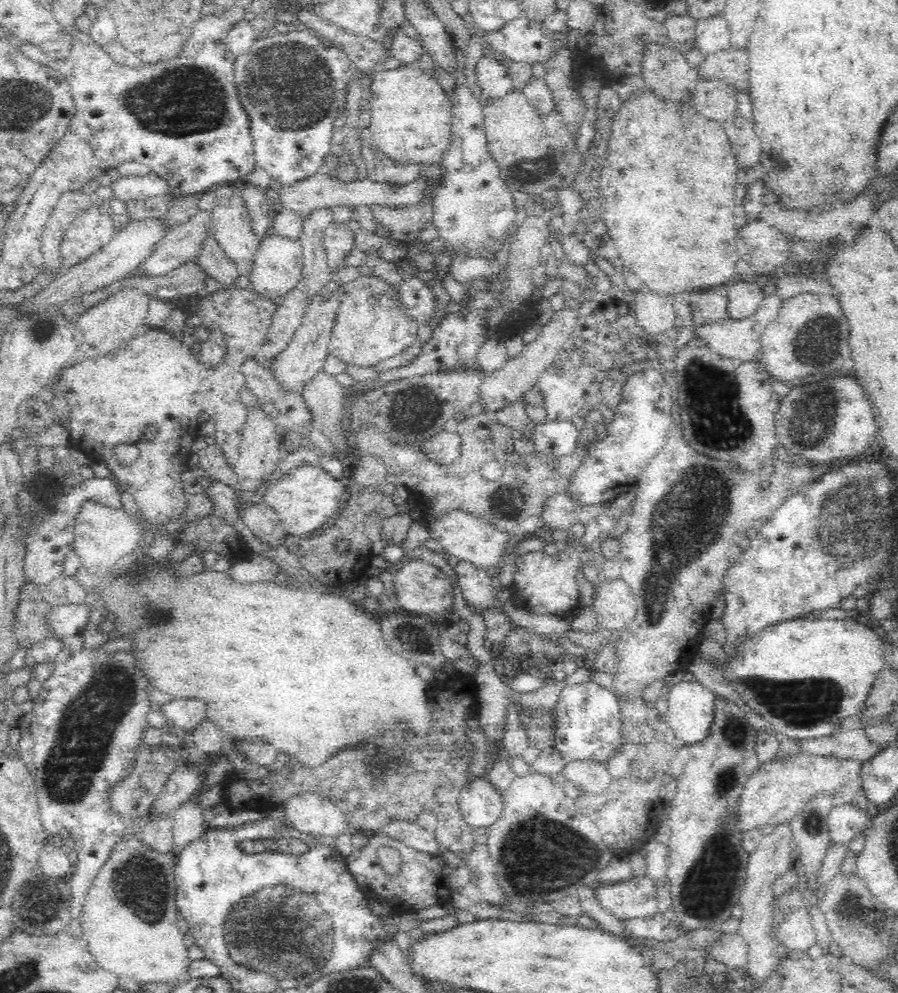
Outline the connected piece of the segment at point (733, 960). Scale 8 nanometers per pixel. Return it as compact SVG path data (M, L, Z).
M739 932L728 933L723 934L720 940L712 945L709 954L719 963L722 962L728 970L740 972L747 965L748 947Z

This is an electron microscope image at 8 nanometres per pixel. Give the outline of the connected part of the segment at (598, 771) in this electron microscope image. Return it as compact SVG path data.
M595 758L568 760L562 772L568 782L574 782L580 790L604 790L613 778L607 762Z

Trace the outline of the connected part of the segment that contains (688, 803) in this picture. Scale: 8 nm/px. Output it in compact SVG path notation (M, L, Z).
M718 696L716 699L715 708L715 719L713 727L711 728L710 734L700 743L696 743L688 746L690 751L690 759L688 760L685 768L683 770L684 774L679 776L678 789L674 789L673 797L668 802L668 816L666 819L666 824L670 828L670 838L669 844L665 846L666 856L667 856L667 874L668 882L670 883L670 894L672 896L672 913L673 919L682 926L686 931L696 930L696 928L706 929L710 928L712 930L720 930L722 924L726 920L732 918L732 908L740 904L740 898L742 894L742 887L746 882L748 862L752 850L746 851L746 846L744 844L743 832L744 828L739 827L739 822L741 816L739 815L741 808L741 794L745 791L745 784L748 782L749 776L756 772L756 769L762 763L759 760L758 753L756 752L756 741L758 733L756 730L751 729L750 725L747 723L747 718L744 715L743 704L735 699L733 696L728 698L722 698Z

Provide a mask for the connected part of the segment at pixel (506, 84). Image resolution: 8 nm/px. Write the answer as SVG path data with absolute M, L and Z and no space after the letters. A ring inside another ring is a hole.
M481 58L475 68L477 83L483 94L489 99L505 97L509 92L516 90L513 84L510 65L496 58Z

